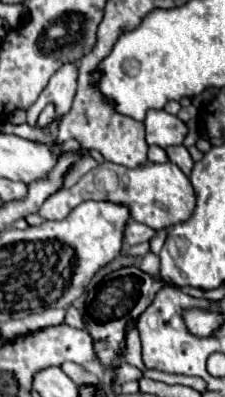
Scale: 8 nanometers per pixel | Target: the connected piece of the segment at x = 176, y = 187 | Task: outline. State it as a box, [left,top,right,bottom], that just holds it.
[39,163,197,231]

